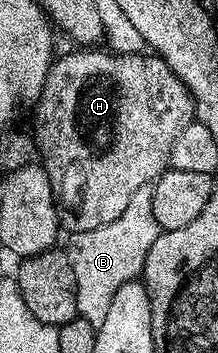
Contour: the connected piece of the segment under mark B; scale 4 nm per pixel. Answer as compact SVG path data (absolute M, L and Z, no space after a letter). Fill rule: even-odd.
M146 186L130 197L130 205L122 209L122 217L114 217L110 225L78 231L71 236L72 244L67 244L66 250L74 269L76 313L79 318L95 328L106 321L106 312L110 310L110 301L114 301L114 293L118 293L122 285L141 278L146 253L150 253L150 245L154 245L160 233L152 208L152 188Z

